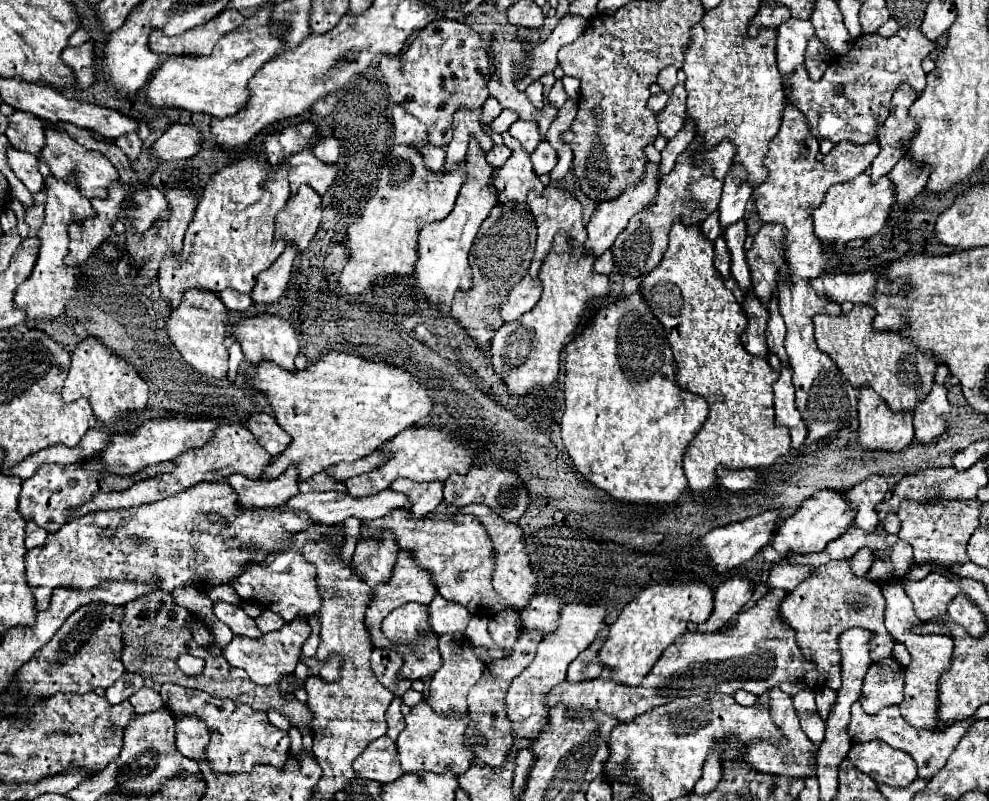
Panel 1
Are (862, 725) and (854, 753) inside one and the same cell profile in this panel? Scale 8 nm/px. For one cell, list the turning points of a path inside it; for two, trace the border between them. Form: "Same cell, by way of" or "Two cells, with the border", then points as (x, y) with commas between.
Two cells, with the border (852, 743), (878, 740), (879, 742), (885, 742), (891, 748), (910, 754), (917, 765), (918, 777)

